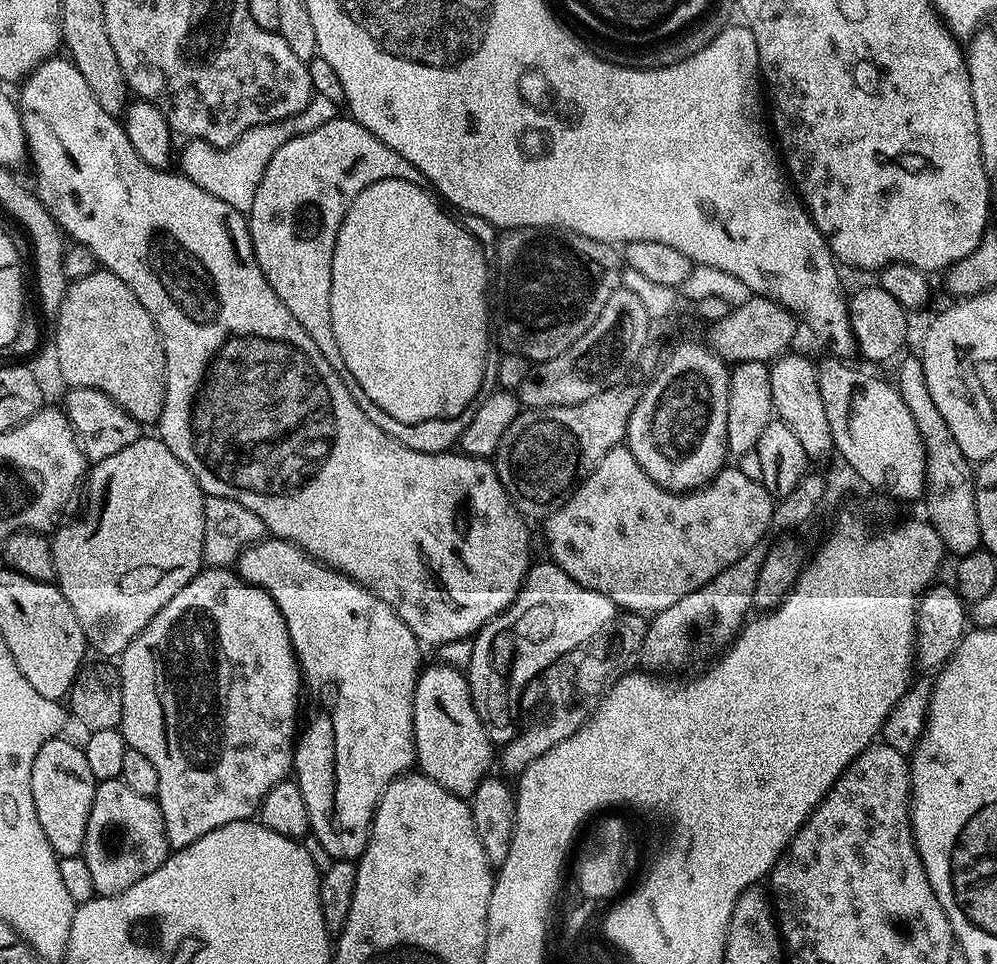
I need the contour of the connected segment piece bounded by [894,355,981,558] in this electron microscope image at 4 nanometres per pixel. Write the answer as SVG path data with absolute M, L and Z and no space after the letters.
M917 355L908 356L901 362L894 387L900 393L902 402L906 402L906 410L910 410L913 415L914 426L918 426L918 434L922 434L922 446L926 450L922 505L928 515L925 516L927 523L932 525L938 538L942 538L945 553L952 555L953 552L956 558L969 556L981 547L973 465L969 457L964 455L964 449L956 441L956 436L950 434L946 418L942 418L938 406L934 406L934 398L930 398L930 386L926 386L924 363Z

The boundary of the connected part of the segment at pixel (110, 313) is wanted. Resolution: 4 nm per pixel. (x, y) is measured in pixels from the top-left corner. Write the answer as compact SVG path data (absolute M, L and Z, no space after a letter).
M97 270L71 281L65 300L54 317L56 323L56 364L65 385L73 388L93 388L106 394L115 404L122 406L142 426L155 425L162 414L166 398L166 358L160 332L154 318L138 302L134 290L118 278L118 274Z

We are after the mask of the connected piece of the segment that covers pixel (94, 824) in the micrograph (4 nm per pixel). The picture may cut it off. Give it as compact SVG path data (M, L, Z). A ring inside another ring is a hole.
M119 778L99 781L96 785L90 818L86 822L82 855L90 870L90 878L94 882L96 896L122 894L122 890L134 886L134 882L138 882L142 878L146 878L146 874L158 870L158 866L162 866L170 855L159 803L151 796L143 796L130 790L130 786L126 786L126 782Z

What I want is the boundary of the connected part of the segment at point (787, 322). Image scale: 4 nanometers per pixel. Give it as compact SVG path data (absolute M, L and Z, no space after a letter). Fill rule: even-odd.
M752 296L742 306L731 309L720 321L713 323L710 347L729 365L748 363L751 360L772 362L785 355L788 343L796 336L797 317L788 309L764 296Z

